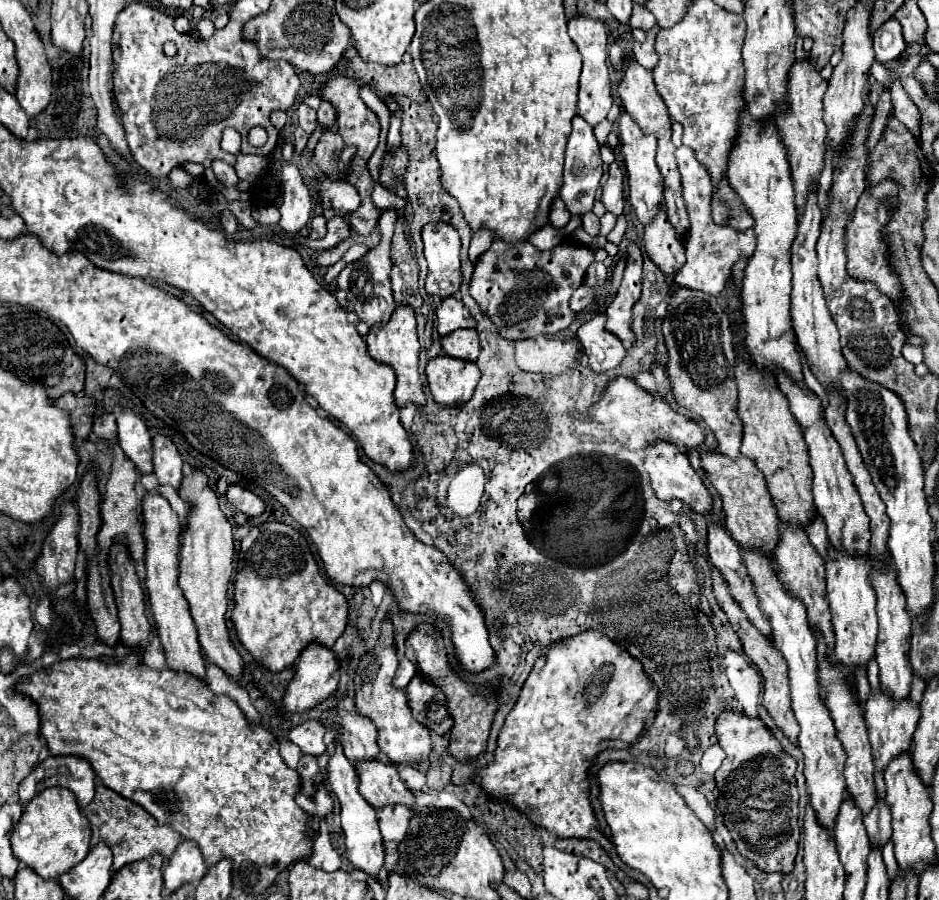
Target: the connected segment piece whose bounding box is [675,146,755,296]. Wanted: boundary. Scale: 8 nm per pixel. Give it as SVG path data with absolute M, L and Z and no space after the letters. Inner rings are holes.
M685 146L677 148L675 158L679 164L679 172L681 172L683 200L685 200L687 212L689 212L689 232L687 232L687 240L683 242L685 252L687 252L687 262L675 276L675 282L681 286L687 286L687 288L693 288L693 290L701 290L701 292L719 296L719 292L725 286L725 280L731 274L733 264L739 258L747 260L751 256L751 252L755 250L755 234L751 228L745 230L743 234L729 234L729 228L717 226L711 218L711 194L713 194L711 174L695 158L695 152L691 148L685 148Z

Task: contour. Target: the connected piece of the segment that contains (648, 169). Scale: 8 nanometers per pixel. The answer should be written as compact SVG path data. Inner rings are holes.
M625 110L617 116L615 120L617 124L617 134L619 134L619 142L621 142L621 156L623 156L623 164L627 170L627 178L629 178L629 202L637 212L637 218L647 224L651 222L651 218L659 212L659 206L663 202L663 176L655 164L655 138L643 134L643 130L635 124L635 120L631 118L631 114L625 114Z

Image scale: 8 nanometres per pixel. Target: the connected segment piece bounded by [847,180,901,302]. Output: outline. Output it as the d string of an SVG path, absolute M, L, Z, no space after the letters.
M885 180L873 188L865 190L855 206L855 218L847 226L847 256L849 256L847 270L849 270L849 274L855 278L861 278L861 280L875 282L877 288L885 296L889 296L893 302L899 300L901 288L899 288L899 280L897 280L895 272L891 270L891 266L887 262L887 244L879 232L881 232L883 224L889 220L891 208L895 204L895 192L897 192L897 186L893 180Z

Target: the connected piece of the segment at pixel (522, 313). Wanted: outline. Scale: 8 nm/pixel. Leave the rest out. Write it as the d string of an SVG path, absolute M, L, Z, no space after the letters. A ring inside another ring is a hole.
M571 238L559 246L541 252L529 242L507 246L507 242L493 242L487 252L479 256L469 282L469 294L475 298L483 314L495 322L499 336L505 340L523 340L535 336L553 336L575 320L569 310L571 294L581 286L587 266L593 262L593 252ZM505 290L511 290L505 294Z

